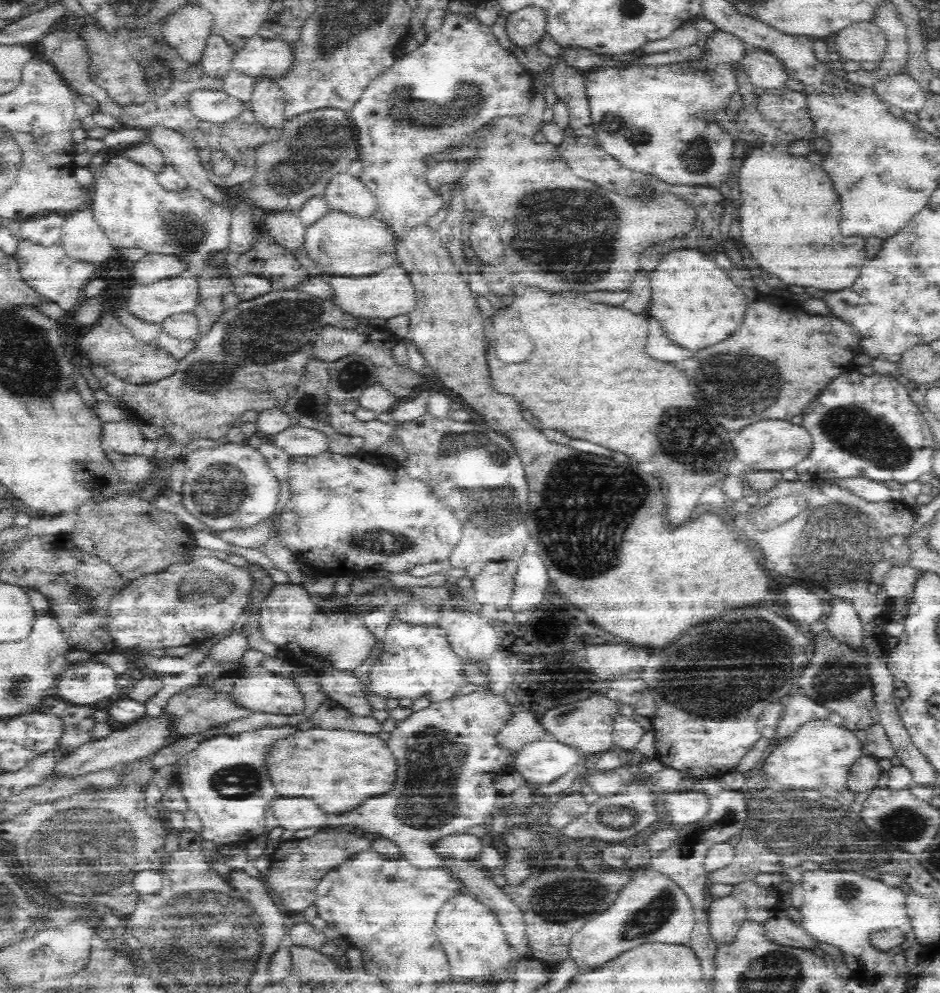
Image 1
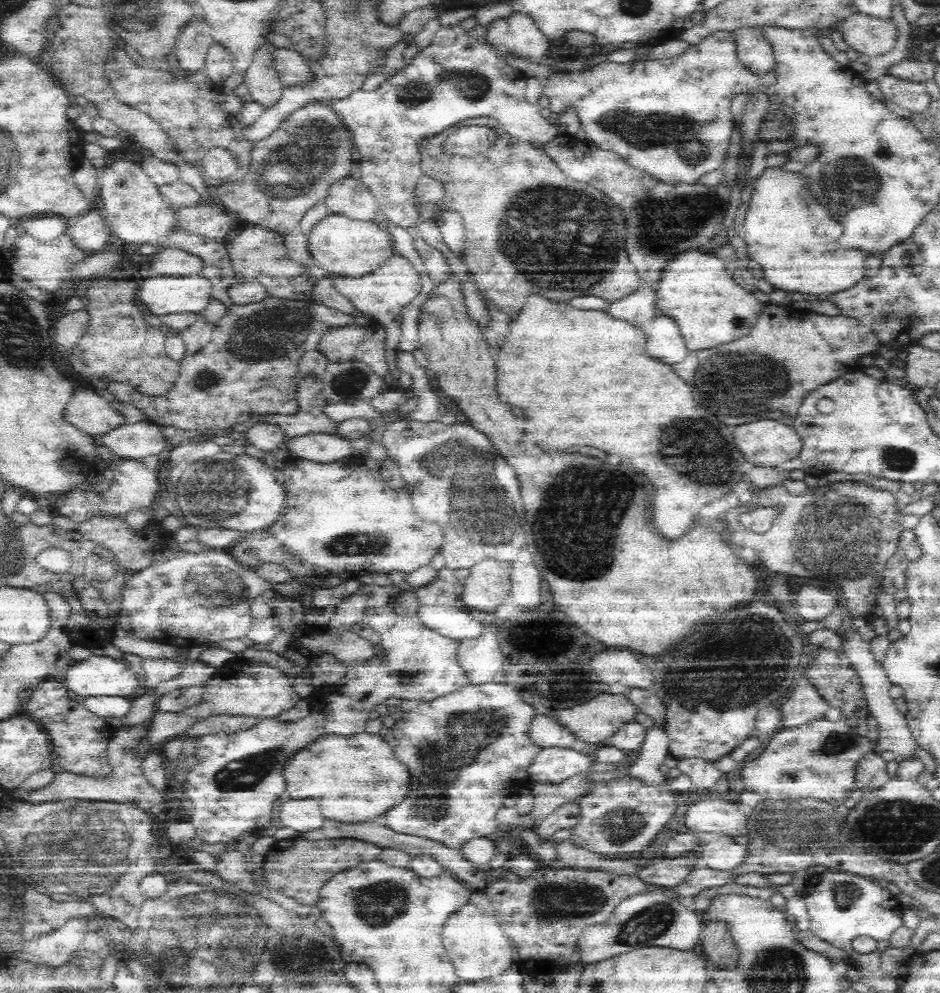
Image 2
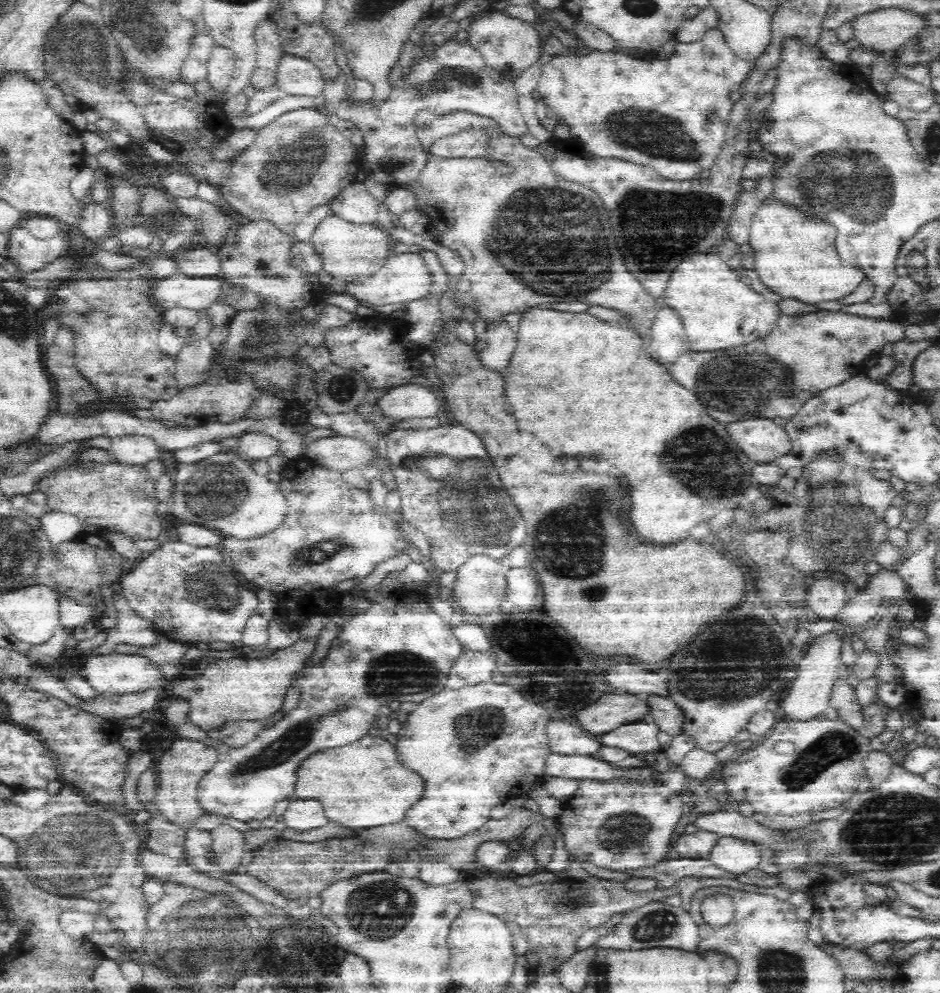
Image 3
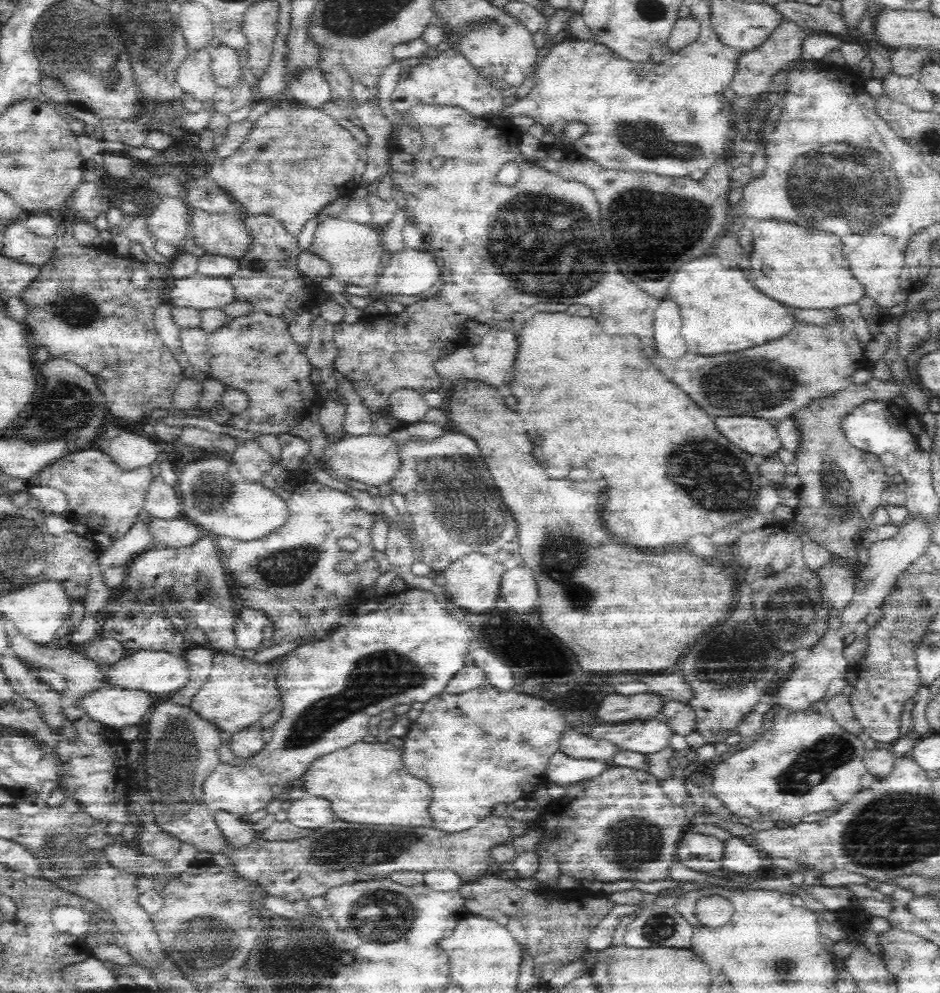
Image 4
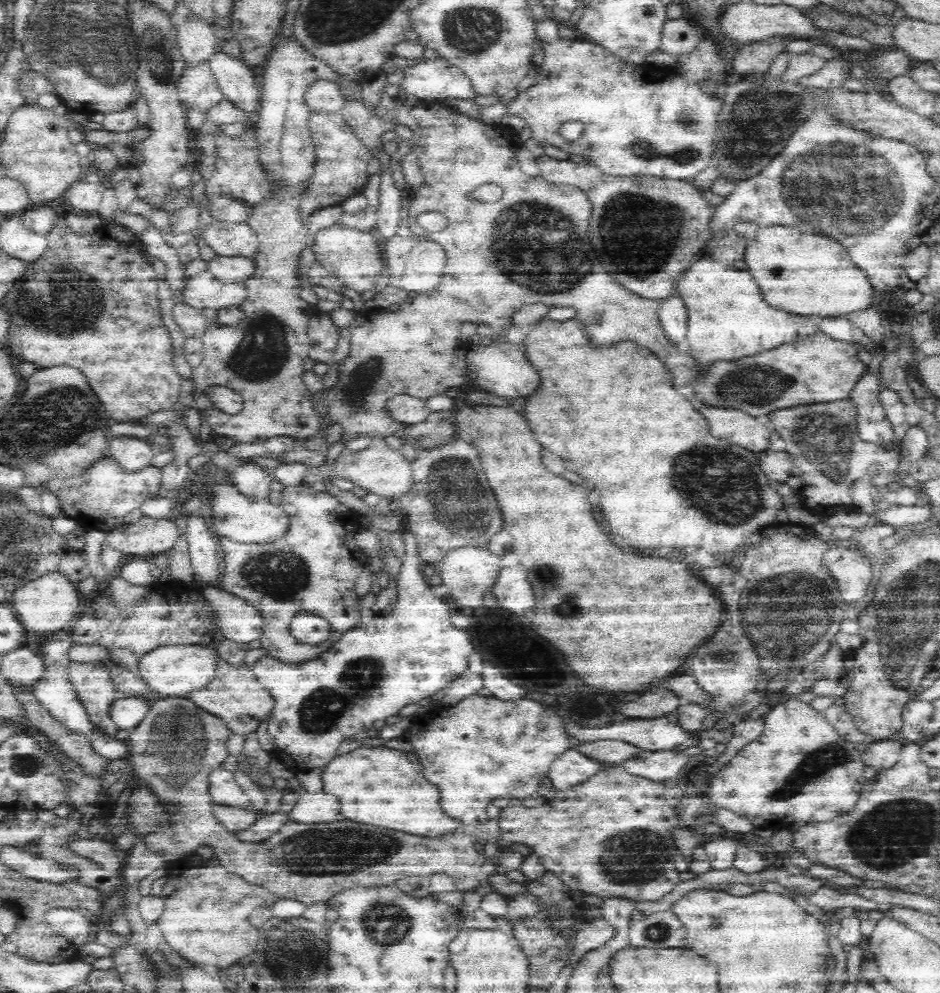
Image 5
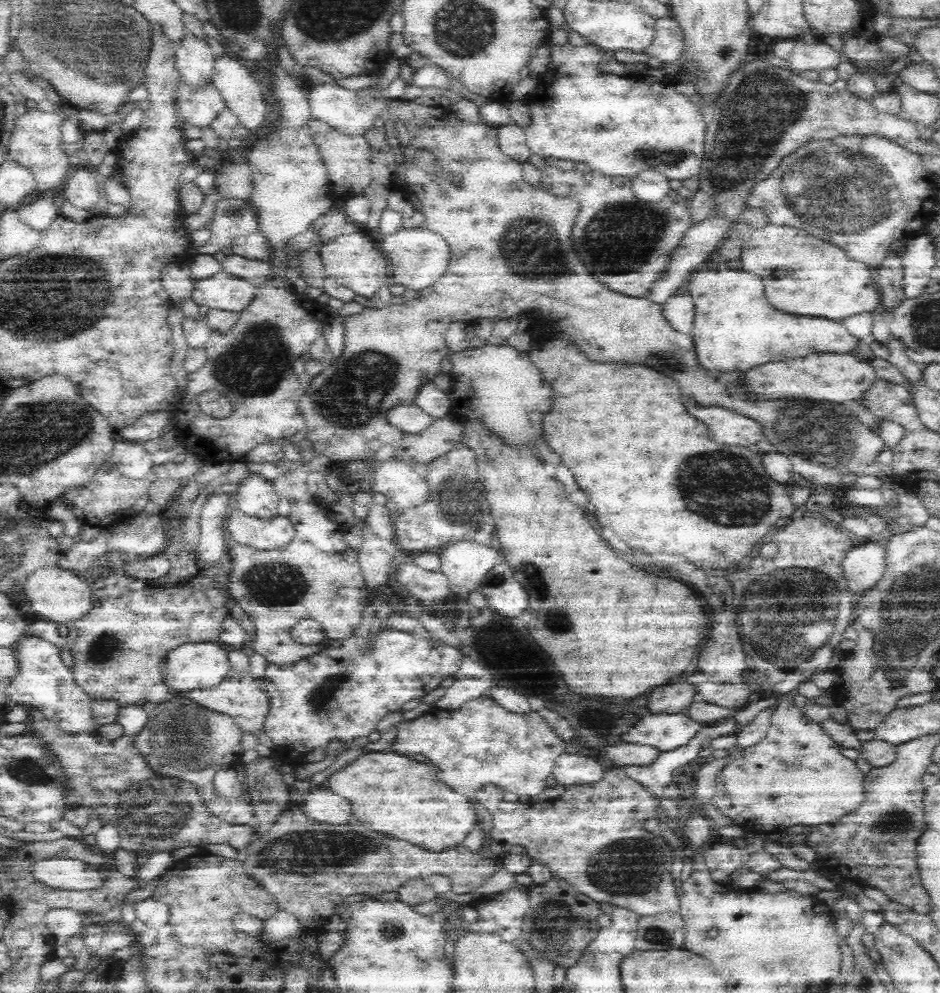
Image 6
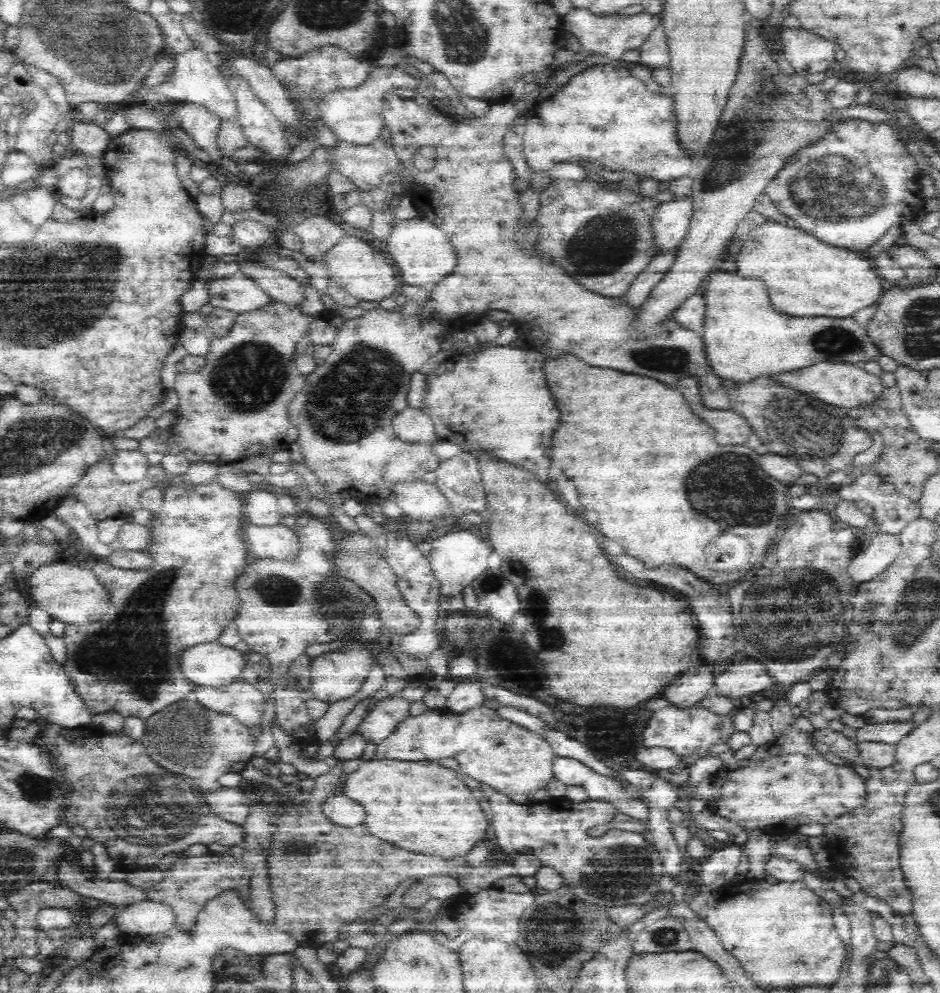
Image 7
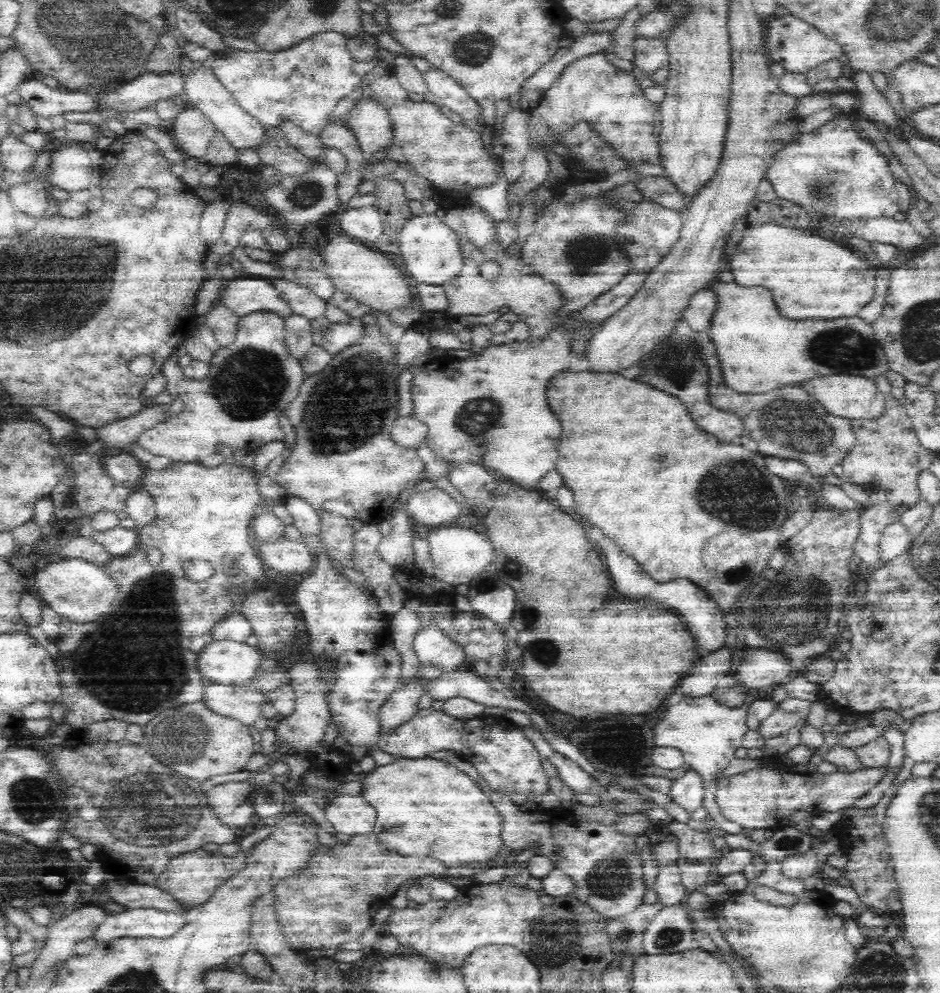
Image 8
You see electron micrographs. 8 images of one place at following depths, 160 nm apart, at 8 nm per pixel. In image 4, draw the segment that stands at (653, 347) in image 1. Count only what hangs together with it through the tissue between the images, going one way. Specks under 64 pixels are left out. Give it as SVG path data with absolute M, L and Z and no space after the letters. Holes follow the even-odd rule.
M664 298L659 301L654 320L654 346L656 354L678 360L687 354L686 342L682 338L682 318L680 308L673 300Z

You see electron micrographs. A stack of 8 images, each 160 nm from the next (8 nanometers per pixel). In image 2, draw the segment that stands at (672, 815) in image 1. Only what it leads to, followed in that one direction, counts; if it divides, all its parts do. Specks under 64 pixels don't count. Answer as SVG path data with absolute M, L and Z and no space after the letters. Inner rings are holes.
M708 796L696 798L686 806L684 826L690 832L720 833L728 837L746 836L745 810L738 804L712 800Z

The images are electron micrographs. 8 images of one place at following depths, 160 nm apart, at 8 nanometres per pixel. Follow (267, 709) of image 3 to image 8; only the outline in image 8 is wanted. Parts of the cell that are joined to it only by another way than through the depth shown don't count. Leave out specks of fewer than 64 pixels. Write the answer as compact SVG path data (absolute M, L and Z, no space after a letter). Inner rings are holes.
M206 683L202 701L216 714L234 718L246 726L253 725L261 717L263 698L258 690L248 685Z

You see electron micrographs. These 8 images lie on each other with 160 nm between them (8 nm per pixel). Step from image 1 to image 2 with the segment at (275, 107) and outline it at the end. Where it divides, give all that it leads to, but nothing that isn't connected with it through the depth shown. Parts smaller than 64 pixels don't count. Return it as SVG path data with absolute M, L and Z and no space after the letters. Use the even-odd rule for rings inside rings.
M264 39L243 76L243 82L249 90L247 99L257 102L265 110L273 109L278 104L284 90L270 56L273 48Z

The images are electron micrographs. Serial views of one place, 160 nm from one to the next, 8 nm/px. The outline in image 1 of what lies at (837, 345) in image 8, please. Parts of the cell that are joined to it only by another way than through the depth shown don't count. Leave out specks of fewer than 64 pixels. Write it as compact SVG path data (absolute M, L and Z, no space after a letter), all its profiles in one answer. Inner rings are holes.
M674 250L652 272L652 300L648 314L660 322L666 338L688 350L704 350L728 338L746 310L744 294L726 278L714 260L698 250Z

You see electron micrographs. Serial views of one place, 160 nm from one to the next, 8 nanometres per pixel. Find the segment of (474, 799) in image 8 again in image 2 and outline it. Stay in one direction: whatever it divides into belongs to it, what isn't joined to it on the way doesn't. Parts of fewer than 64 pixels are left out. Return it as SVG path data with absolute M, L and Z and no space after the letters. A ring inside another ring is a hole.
M366 731L349 735L320 735L294 751L294 754L286 759L281 773L290 799L314 798L318 800L324 818L340 820L340 822L358 822L358 820L374 818L384 810L388 810L390 806L399 804L410 790L408 769L406 765L398 762L392 745L387 743L382 735L368 734Z

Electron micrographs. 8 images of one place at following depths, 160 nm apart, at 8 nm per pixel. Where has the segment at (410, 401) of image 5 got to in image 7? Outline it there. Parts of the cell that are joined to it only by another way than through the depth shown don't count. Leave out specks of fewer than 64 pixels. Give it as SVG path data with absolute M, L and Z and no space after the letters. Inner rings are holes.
M406 407L392 420L394 432L406 442L434 442L436 437L434 423L424 409Z

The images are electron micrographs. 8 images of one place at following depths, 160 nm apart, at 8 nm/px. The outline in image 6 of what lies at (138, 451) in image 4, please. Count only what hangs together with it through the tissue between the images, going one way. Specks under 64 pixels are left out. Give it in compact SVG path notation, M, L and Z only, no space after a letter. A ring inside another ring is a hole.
M116 439L110 461L117 466L122 476L131 479L144 478L154 466L151 454L146 452L142 443Z

